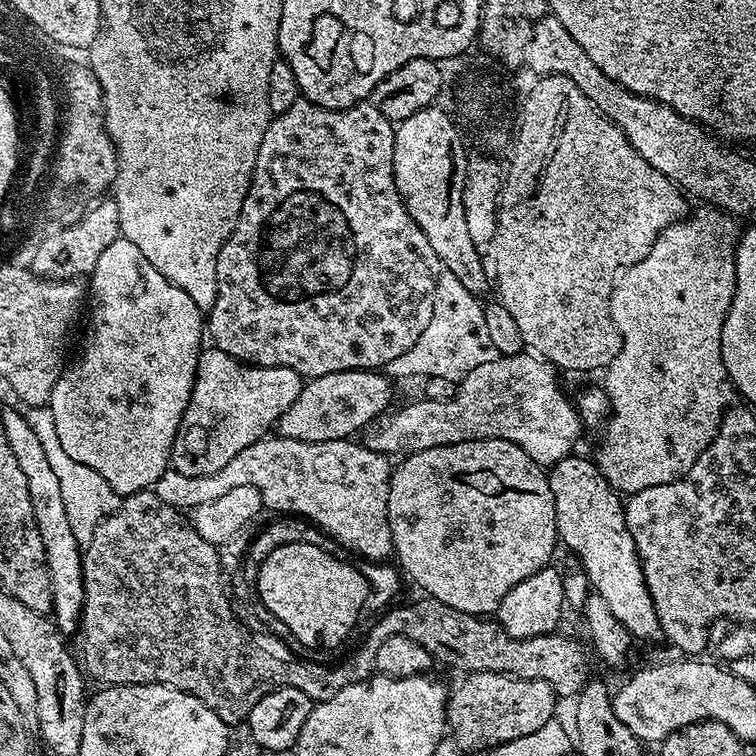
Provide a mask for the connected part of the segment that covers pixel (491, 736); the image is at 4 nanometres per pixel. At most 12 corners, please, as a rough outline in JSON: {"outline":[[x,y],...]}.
{"outline":[[470,672],[444,719],[465,750],[534,734],[553,719],[546,682]]}

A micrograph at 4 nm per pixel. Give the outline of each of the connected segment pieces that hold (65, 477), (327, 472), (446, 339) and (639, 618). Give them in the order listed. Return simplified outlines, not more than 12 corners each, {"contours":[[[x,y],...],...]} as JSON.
{"contours":[[[51,407],[26,415],[62,486],[74,538],[87,546],[121,493],[58,440]],[[269,435],[222,470],[166,470],[194,510],[234,486],[329,532],[365,561],[392,552],[393,465],[351,439]],[[455,275],[433,285],[418,340],[387,377],[459,383],[496,359],[479,299]],[[591,459],[548,472],[559,543],[637,641],[660,640],[621,497]]]}

